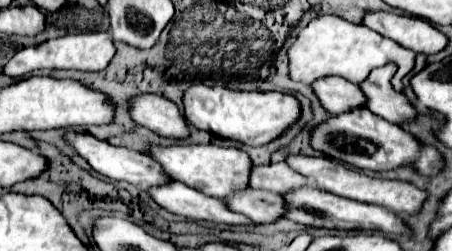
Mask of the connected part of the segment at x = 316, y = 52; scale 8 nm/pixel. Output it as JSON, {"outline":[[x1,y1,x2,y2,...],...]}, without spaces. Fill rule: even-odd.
{"outline":[[316,17,304,29,300,29,298,41,288,51,290,57,290,77,294,81,302,81,306,85,314,83,316,79,338,75,352,83,362,83,372,69,394,63,398,67,394,75,396,91,404,91,402,79,414,69,414,51,400,47,398,43,382,37,380,33,364,27,348,23,340,17]]}

